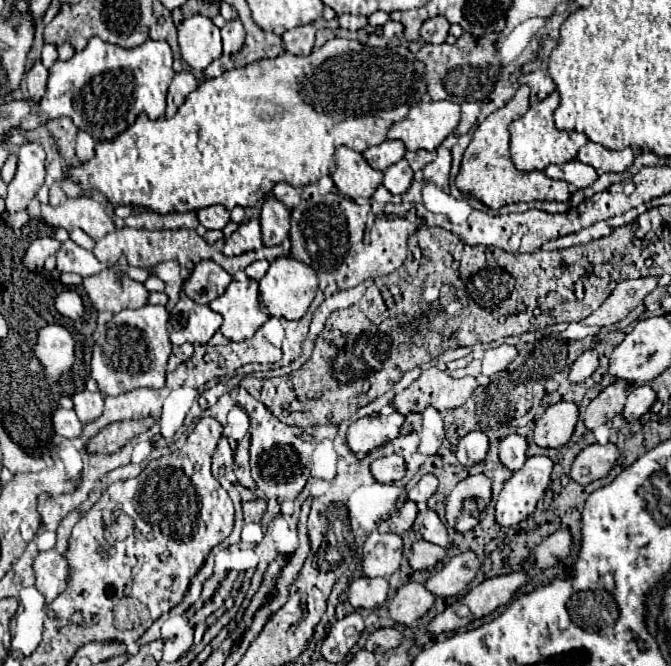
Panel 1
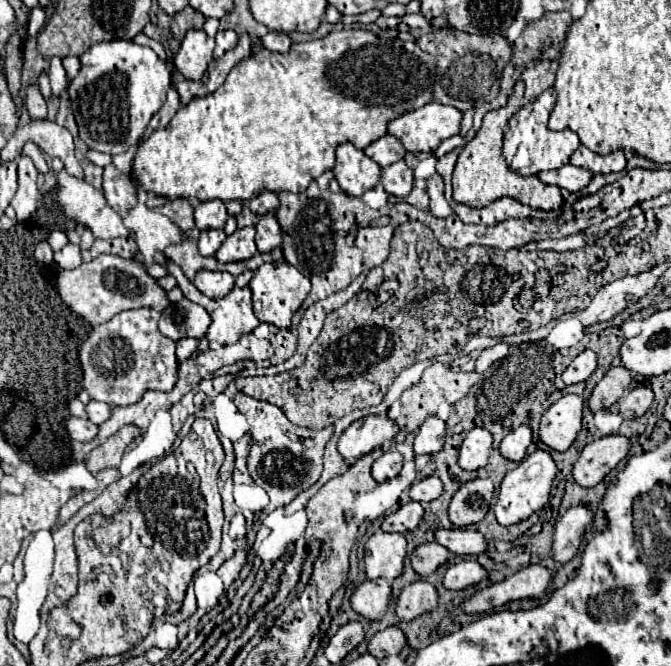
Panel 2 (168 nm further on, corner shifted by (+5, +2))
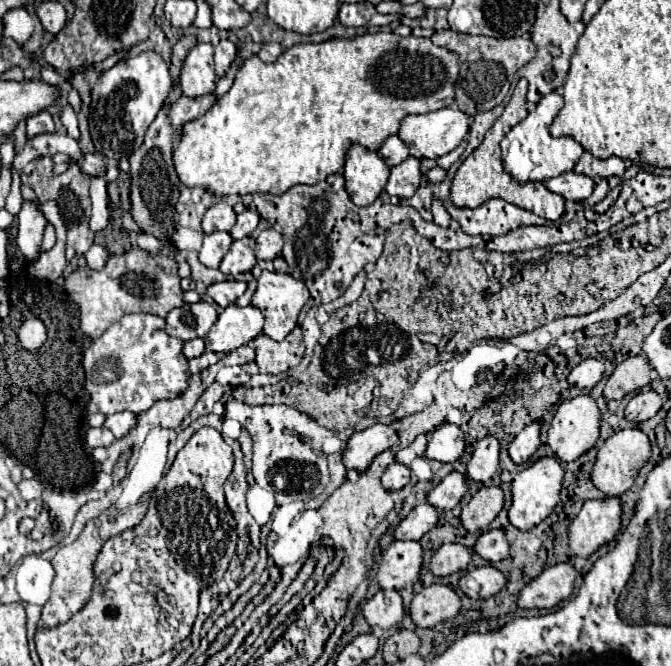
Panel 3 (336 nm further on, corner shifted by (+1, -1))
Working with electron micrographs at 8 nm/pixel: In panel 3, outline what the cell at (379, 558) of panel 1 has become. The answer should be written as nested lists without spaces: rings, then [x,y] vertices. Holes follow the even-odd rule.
[[[391,542],[381,554],[377,572],[379,586],[383,590],[403,590],[419,580],[423,566],[423,548],[419,542]]]

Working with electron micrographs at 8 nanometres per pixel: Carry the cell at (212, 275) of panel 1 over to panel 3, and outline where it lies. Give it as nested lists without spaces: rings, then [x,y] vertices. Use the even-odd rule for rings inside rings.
[[[229,280],[229,282],[211,284],[211,286],[207,288],[207,294],[209,294],[221,308],[227,308],[227,306],[233,304],[239,296],[243,296],[245,290],[247,290],[247,284],[245,284],[245,282]]]

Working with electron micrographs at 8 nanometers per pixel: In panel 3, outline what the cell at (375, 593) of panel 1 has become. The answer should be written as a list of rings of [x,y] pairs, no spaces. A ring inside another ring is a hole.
[[[379,590],[363,608],[369,626],[389,630],[403,620],[403,602],[397,590]]]

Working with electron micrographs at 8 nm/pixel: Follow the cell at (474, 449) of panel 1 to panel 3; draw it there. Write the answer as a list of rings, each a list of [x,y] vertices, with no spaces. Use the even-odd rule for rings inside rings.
[[[487,436],[475,444],[473,456],[467,462],[467,476],[475,482],[489,482],[499,468],[499,442]]]

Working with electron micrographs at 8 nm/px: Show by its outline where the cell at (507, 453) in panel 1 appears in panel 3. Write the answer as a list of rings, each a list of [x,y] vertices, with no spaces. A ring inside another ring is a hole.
[[[533,422],[533,424],[525,426],[525,430],[519,432],[515,436],[515,440],[509,444],[511,460],[515,464],[525,464],[535,454],[539,444],[541,444],[541,440],[539,440],[539,424]]]

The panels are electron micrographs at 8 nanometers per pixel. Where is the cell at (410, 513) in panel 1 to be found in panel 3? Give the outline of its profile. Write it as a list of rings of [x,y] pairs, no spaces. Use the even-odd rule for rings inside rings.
[[[421,504],[409,512],[405,520],[395,528],[397,540],[421,540],[423,534],[427,534],[431,528],[435,528],[439,520],[437,510],[431,504]]]

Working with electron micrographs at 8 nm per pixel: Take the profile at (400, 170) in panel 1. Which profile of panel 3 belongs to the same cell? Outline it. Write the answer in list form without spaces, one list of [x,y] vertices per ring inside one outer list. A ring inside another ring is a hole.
[[[409,156],[405,162],[391,168],[391,176],[387,180],[387,194],[397,198],[411,198],[415,190],[419,188],[421,172],[419,172],[419,160]]]

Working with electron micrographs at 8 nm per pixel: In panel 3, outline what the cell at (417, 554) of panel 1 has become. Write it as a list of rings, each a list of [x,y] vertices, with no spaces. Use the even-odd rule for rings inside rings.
[[[443,544],[431,558],[431,572],[435,576],[449,576],[465,570],[471,562],[471,552],[463,544]]]

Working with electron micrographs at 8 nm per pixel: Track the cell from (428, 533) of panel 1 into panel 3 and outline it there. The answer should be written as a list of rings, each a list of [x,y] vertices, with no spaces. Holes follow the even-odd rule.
[[[503,530],[483,532],[475,544],[475,552],[489,562],[505,560],[509,556],[509,540]]]

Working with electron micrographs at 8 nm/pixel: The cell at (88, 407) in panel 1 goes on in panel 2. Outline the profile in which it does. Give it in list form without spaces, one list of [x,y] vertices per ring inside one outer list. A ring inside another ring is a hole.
[[[89,401],[85,405],[85,411],[87,411],[87,417],[89,421],[93,421],[95,425],[101,425],[103,421],[109,419],[111,415],[111,407],[107,403],[101,403],[101,401]]]

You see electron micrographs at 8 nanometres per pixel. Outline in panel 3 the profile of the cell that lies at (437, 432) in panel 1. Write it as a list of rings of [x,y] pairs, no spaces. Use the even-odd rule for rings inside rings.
[[[443,422],[431,434],[425,456],[447,464],[447,462],[459,460],[463,450],[465,450],[465,434],[463,434],[463,430],[459,426],[455,426],[455,424]]]

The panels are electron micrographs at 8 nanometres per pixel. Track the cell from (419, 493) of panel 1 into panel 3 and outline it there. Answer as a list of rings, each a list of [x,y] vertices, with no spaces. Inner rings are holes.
[[[451,472],[443,478],[443,482],[439,486],[435,486],[429,496],[427,502],[439,510],[453,510],[461,498],[467,494],[469,486],[467,486],[467,478],[459,472]]]

